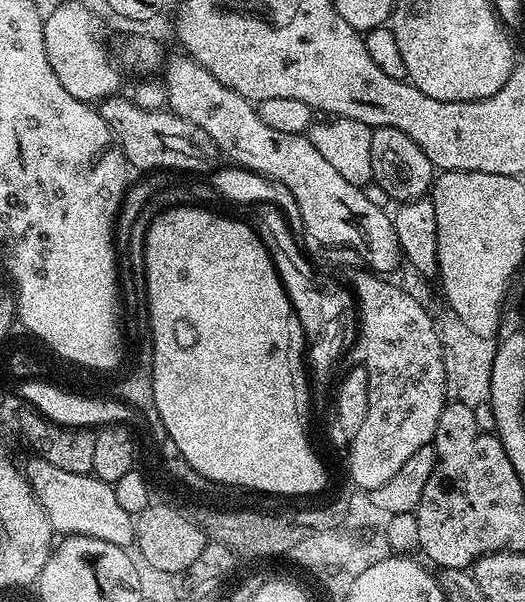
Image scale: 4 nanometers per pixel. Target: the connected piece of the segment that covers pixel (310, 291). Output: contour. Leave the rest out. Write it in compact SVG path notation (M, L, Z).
M271 202L256 204L253 213L253 228L262 239L263 245L270 253L271 261L278 271L282 281L283 289L294 307L298 317L299 325L303 329L306 340L312 344L321 341L325 337L325 331L332 325L340 324L342 316L350 307L352 308L353 299L348 290L345 291L322 291L317 286L315 273L312 265L301 253L288 225L288 220Z

